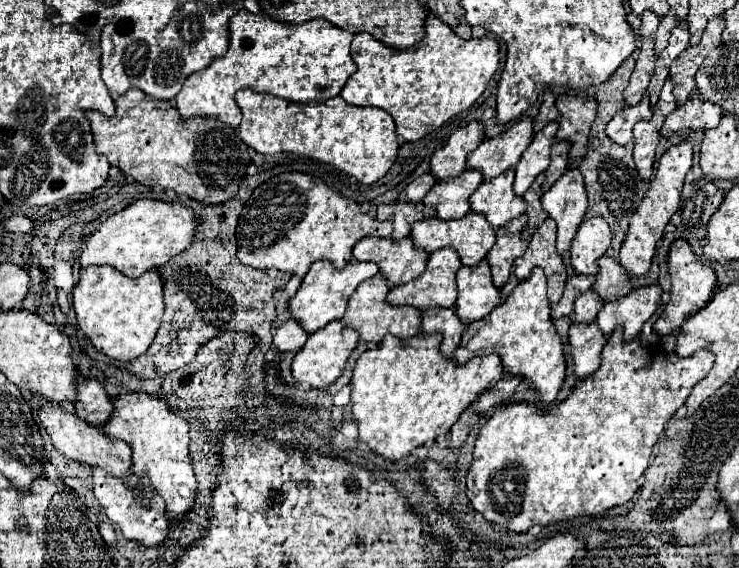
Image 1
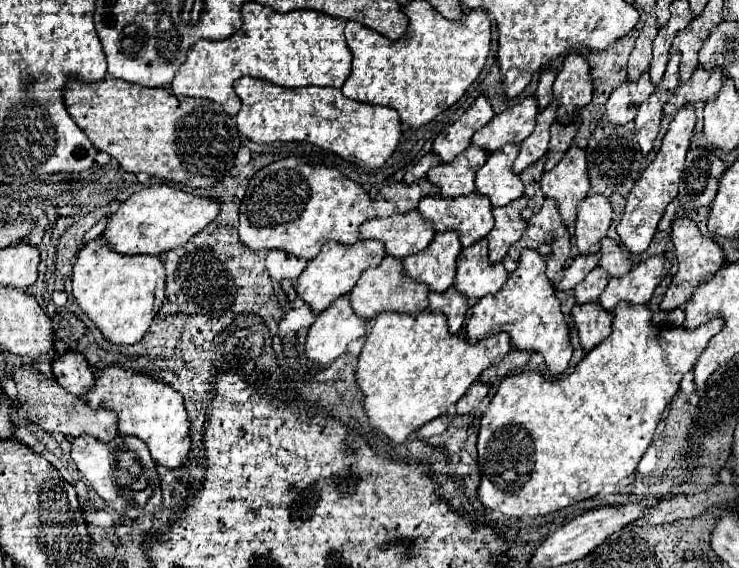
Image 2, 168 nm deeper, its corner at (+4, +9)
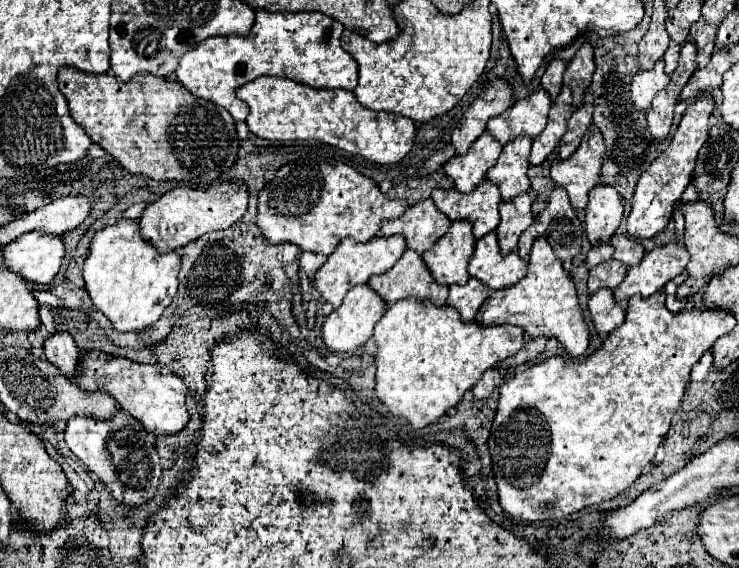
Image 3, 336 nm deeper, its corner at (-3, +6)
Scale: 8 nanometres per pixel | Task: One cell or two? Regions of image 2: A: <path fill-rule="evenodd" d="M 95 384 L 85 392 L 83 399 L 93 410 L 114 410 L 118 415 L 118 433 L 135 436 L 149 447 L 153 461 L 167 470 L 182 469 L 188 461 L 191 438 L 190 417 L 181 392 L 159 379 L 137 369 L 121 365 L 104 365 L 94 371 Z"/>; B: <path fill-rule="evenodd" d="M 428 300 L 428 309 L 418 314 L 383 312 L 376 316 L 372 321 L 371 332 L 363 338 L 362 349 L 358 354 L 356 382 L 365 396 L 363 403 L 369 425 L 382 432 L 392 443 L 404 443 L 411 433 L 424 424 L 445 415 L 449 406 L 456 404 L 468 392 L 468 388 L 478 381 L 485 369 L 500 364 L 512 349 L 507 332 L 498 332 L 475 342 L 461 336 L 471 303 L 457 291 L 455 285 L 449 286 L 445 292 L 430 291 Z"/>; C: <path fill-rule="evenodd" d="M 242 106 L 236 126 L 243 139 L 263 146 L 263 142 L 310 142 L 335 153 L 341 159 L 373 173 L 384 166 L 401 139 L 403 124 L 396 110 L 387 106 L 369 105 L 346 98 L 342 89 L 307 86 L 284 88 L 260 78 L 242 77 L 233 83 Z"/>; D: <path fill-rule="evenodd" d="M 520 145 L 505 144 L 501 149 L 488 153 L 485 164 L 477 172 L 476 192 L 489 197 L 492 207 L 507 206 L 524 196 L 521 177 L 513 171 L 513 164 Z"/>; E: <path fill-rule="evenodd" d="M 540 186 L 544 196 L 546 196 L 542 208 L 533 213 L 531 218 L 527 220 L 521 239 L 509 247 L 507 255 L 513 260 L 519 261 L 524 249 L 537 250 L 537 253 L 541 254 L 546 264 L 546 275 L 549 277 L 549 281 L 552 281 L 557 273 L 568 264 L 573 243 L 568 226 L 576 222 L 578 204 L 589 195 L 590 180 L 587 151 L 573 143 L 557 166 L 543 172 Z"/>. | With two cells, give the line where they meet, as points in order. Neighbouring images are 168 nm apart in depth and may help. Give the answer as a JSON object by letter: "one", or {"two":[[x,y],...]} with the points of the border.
{"A":"one","B":{"two":[[427,309],[438,310],[445,317],[447,328],[452,333],[460,334]]},"C":"one","D":"one","E":{"two":[[546,197],[552,197],[556,201],[560,218],[567,226]]}}

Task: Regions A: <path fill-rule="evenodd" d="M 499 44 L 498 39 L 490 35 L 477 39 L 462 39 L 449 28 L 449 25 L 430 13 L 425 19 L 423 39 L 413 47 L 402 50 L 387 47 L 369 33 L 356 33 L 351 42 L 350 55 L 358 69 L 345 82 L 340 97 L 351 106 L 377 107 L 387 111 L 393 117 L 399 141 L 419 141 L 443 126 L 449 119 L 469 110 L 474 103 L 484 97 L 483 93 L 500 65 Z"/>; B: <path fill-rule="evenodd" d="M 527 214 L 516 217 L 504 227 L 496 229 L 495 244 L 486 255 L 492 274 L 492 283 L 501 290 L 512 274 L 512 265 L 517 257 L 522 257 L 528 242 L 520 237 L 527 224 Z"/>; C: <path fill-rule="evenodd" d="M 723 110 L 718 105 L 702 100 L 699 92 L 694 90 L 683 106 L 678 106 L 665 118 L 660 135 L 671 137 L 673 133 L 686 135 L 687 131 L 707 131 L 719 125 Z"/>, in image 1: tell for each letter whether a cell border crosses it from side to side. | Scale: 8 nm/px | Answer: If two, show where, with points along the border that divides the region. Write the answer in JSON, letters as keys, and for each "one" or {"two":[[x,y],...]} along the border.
{"A":"one","B":"one","C":"one"}

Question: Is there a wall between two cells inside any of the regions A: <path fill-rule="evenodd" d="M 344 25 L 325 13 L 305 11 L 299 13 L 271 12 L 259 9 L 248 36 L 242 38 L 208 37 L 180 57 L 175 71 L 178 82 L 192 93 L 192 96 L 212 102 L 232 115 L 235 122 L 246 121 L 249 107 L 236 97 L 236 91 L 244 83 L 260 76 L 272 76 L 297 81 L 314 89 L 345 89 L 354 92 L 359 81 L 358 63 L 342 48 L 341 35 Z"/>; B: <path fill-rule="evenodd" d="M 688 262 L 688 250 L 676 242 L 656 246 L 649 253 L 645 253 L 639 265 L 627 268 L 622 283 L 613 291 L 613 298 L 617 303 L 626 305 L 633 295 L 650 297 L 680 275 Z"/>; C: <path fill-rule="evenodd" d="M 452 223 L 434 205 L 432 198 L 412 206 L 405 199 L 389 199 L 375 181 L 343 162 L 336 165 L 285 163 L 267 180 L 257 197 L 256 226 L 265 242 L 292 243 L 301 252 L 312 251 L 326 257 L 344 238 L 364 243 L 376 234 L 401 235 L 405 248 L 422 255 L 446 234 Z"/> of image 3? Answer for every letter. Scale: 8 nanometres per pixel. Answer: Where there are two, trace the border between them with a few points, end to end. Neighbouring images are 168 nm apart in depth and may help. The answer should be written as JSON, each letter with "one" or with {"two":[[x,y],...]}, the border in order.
{"A":"one","B":"one","C":{"two":[[409,206],[400,216],[390,219],[385,218],[379,225],[379,233]]}}

